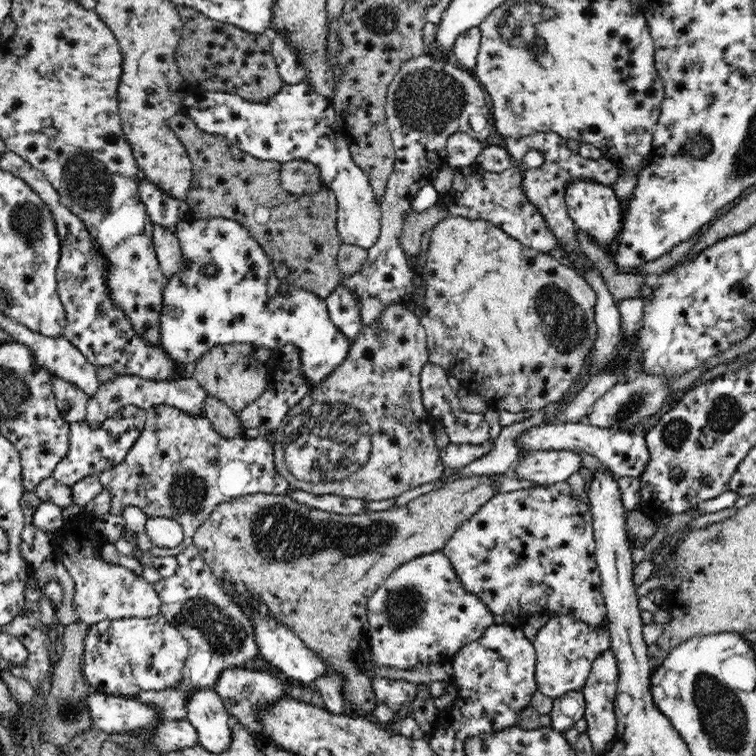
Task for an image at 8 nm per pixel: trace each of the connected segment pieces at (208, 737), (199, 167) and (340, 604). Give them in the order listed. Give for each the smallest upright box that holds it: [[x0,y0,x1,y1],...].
[[187,688,232,752],[168,112,367,300],[193,475,498,712]]

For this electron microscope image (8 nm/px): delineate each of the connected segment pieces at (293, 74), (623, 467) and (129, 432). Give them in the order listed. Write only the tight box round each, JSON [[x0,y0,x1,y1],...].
[[272,34,306,84],[516,422,650,478],[53,405,146,486]]

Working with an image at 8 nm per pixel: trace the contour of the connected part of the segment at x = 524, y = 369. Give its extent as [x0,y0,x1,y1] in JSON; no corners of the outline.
[416,215,596,413]

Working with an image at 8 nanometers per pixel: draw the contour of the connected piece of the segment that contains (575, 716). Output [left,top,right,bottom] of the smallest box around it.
[550,690,585,733]

